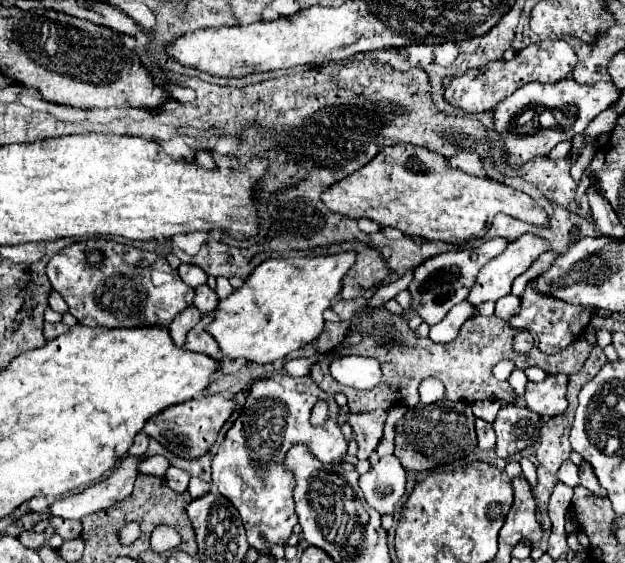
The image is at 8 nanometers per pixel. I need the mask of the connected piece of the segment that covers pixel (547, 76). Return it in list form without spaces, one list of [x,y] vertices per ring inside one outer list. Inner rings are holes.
[[[542,40],[540,44],[526,46],[510,62],[496,60],[496,62],[490,62],[482,70],[470,70],[464,76],[450,78],[450,82],[446,86],[446,92],[444,92],[444,98],[456,108],[462,108],[464,112],[476,114],[476,112],[492,110],[500,100],[504,100],[508,94],[512,94],[514,90],[518,90],[520,86],[524,86],[528,82],[536,82],[536,80],[538,82],[558,82],[558,80],[564,80],[572,72],[574,66],[576,66],[576,54],[568,46],[568,42],[564,42],[564,40]]]

